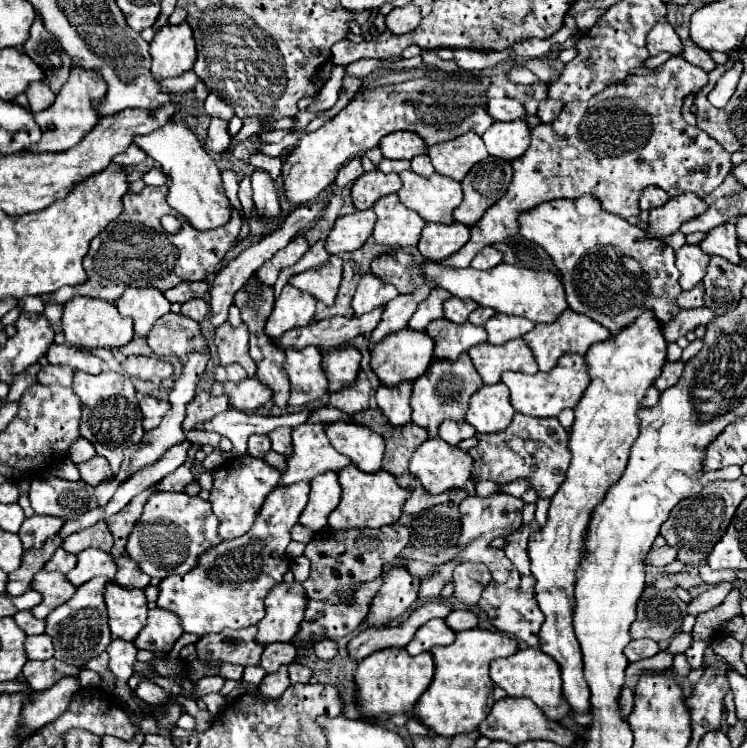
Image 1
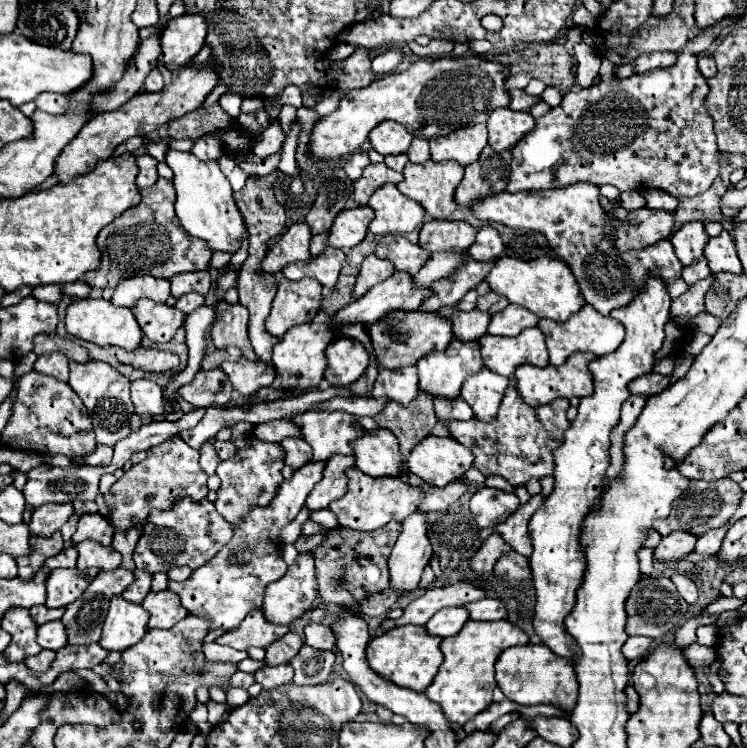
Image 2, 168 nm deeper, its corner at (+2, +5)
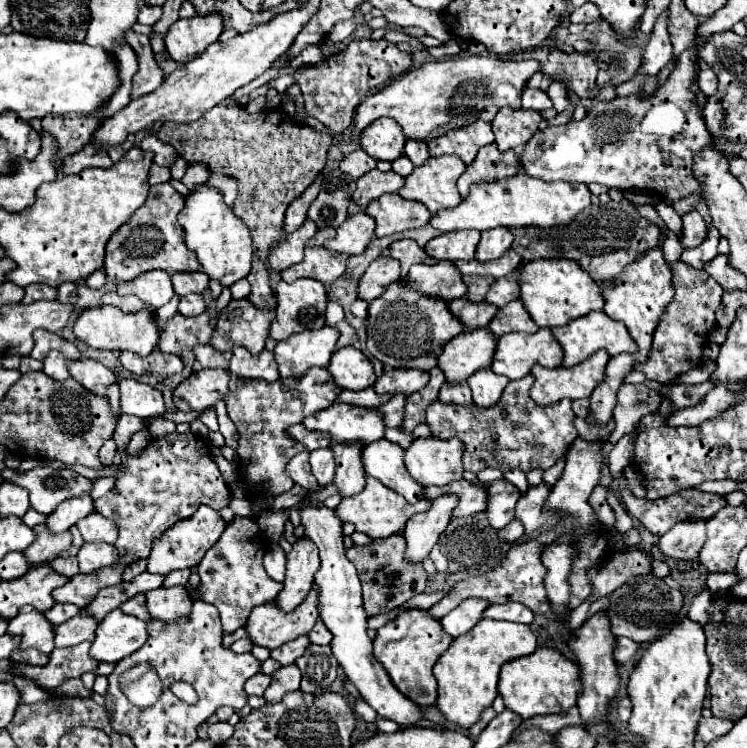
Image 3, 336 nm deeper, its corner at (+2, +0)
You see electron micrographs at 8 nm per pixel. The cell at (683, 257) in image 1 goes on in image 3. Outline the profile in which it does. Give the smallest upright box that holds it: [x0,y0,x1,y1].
[679,211,709,249]

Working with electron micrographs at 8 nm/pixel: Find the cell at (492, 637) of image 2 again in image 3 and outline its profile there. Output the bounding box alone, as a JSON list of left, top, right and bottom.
[433,619,537,729]

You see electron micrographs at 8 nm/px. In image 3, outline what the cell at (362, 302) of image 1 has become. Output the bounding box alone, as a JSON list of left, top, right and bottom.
[359,255,401,303]

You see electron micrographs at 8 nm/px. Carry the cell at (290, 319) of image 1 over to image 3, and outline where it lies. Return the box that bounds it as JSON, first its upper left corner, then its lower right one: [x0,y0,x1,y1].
[269,279,327,341]

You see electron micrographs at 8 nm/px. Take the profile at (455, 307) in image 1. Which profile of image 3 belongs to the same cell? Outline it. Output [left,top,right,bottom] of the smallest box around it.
[463,277,495,303]

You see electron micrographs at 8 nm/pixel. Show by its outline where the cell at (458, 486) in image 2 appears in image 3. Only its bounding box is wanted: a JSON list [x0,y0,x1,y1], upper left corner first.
[429,479,487,517]

